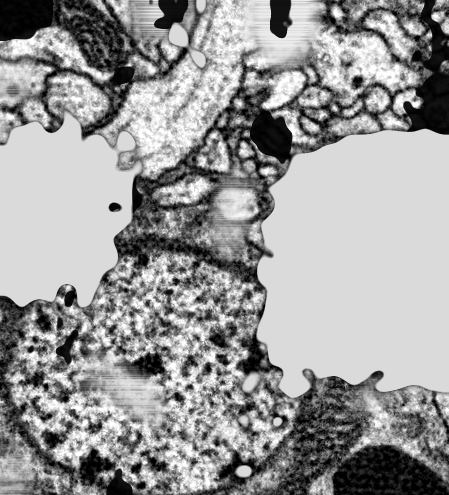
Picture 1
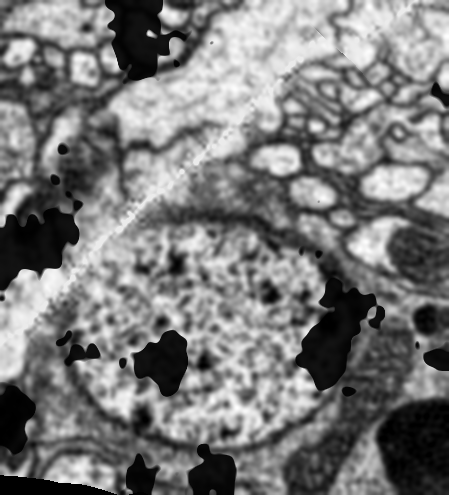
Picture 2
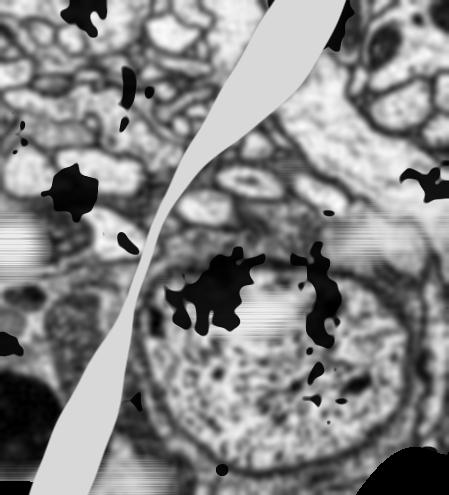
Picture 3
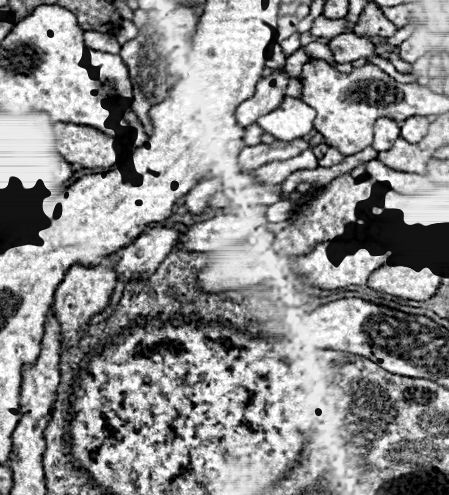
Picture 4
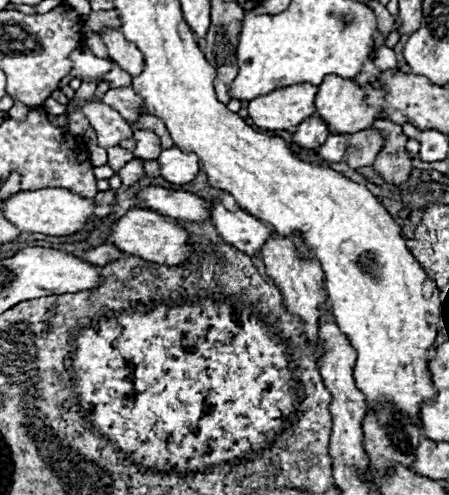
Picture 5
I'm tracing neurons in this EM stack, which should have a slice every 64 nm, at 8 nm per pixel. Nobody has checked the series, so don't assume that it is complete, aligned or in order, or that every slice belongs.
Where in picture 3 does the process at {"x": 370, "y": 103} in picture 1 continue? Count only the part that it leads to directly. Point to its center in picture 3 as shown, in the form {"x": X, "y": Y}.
{"x": 70, "y": 38}

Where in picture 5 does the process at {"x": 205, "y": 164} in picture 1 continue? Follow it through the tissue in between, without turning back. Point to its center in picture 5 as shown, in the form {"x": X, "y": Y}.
{"x": 131, "y": 174}

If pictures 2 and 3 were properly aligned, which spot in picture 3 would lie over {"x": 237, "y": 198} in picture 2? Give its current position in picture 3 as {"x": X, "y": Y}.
{"x": 277, "y": 227}

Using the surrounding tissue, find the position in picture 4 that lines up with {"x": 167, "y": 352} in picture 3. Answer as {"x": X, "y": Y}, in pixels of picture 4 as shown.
{"x": 297, "y": 407}

